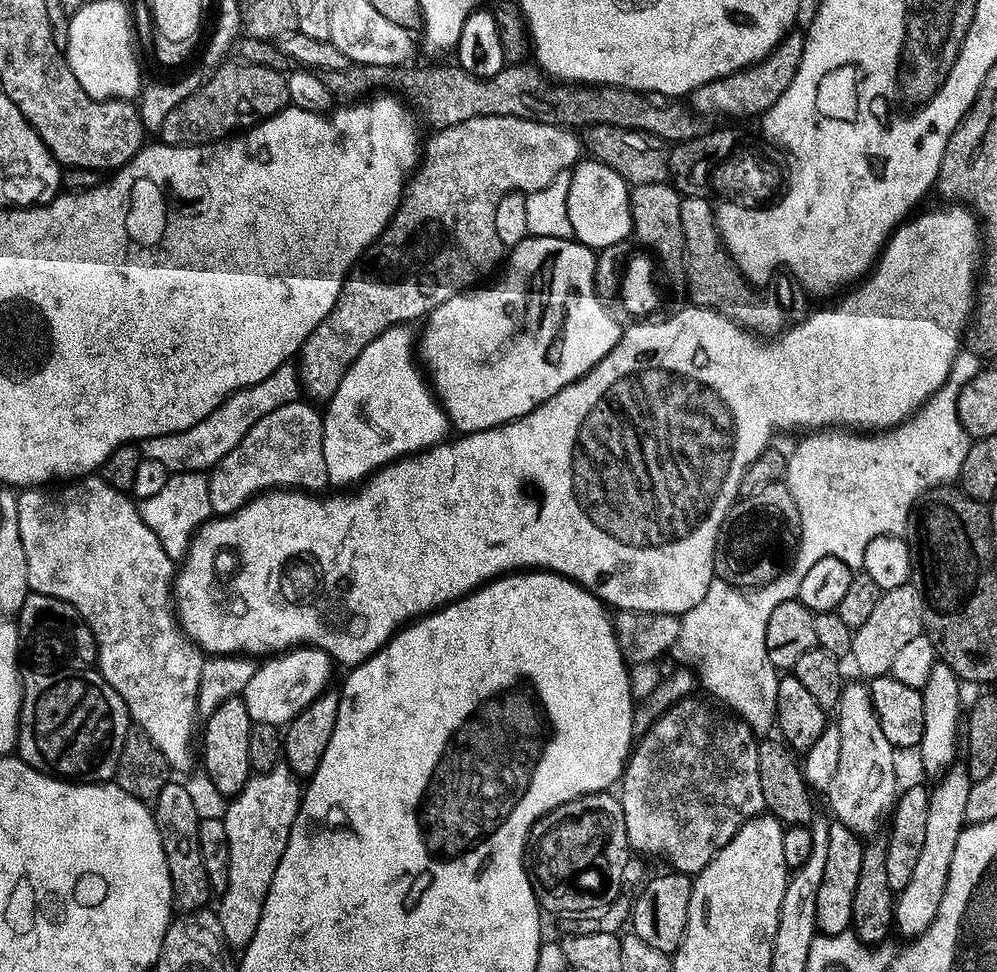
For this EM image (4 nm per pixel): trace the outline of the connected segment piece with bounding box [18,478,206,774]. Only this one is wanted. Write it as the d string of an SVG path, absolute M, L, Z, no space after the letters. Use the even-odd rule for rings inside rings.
M84 478L79 482L69 483L61 492L56 490L24 490L19 493L18 513L22 532L22 543L26 548L27 565L29 567L29 586L32 592L49 595L50 598L61 599L69 603L81 615L90 631L97 639L99 652L98 671L104 681L128 703L128 712L132 715L134 724L153 740L154 746L165 755L171 771L188 772L192 768L192 735L197 735L198 724L198 690L202 686L202 670L206 659L205 653L192 642L192 639L180 627L180 622L174 607L174 581L178 571L177 565L167 556L166 550L158 540L150 526L140 517L140 509L134 503L131 495L110 486L103 478Z

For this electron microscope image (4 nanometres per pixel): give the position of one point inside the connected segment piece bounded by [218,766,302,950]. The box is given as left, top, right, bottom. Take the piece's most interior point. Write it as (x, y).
(259, 822)

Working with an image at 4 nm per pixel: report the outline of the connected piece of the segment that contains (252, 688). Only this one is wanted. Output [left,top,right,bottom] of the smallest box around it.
[242,647,334,729]

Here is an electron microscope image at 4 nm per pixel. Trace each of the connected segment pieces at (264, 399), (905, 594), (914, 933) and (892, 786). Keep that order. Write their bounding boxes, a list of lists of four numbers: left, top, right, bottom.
[[143,363,301,474],[851,583,925,681],[894,767,973,940],[828,683,900,838]]

